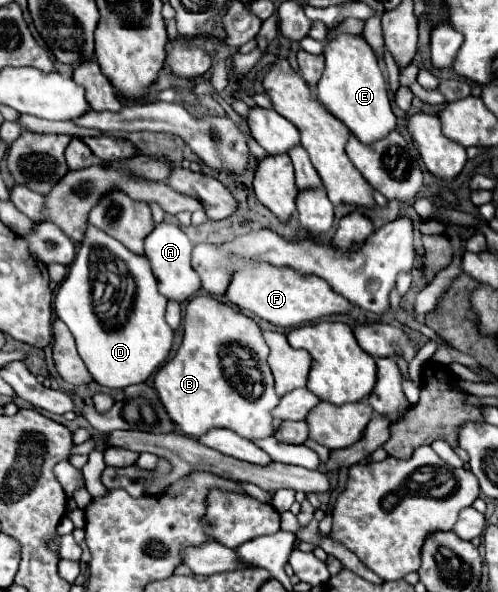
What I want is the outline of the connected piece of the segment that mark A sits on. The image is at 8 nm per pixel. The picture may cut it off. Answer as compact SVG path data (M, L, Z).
M171 223L155 225L155 229L145 239L145 255L159 283L159 291L171 301L183 303L201 289L201 279L191 267L191 251L193 251L193 243L187 239L187 235L177 225L171 225Z

